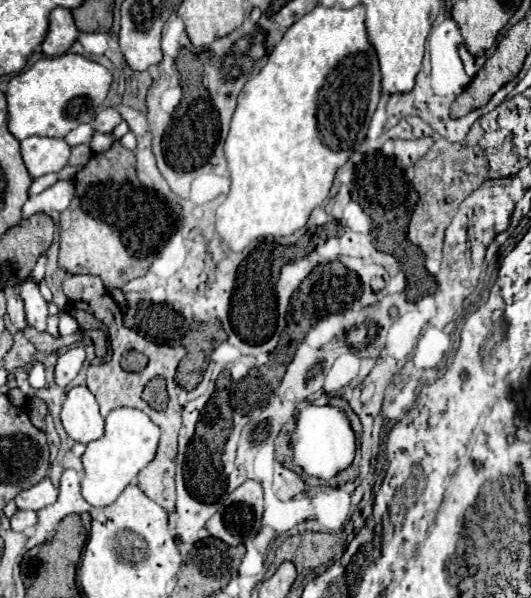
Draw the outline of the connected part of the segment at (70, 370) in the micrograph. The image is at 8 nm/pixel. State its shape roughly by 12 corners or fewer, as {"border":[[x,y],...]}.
{"border":[[84,347],[58,355],[56,383],[66,387],[82,369]]}

